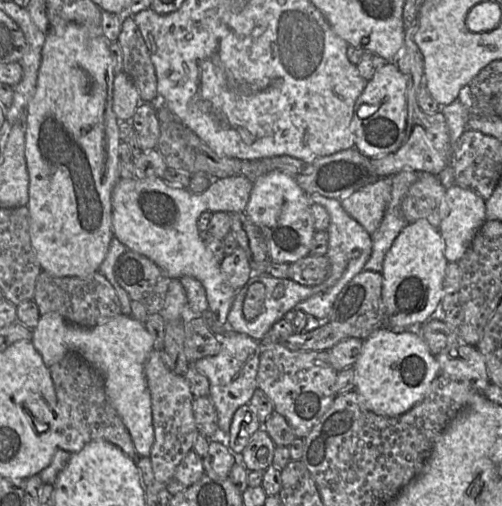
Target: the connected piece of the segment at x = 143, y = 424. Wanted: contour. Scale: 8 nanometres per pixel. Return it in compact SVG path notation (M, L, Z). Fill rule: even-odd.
M49 312L40 316L38 325L33 329L32 343L48 367L59 362L71 352L78 354L89 363L102 376L106 396L129 431L138 455L143 457L150 456L155 435L151 394L144 366L148 355L154 349L154 339L143 323L132 316L121 313L94 327L82 327L68 322L56 312Z

